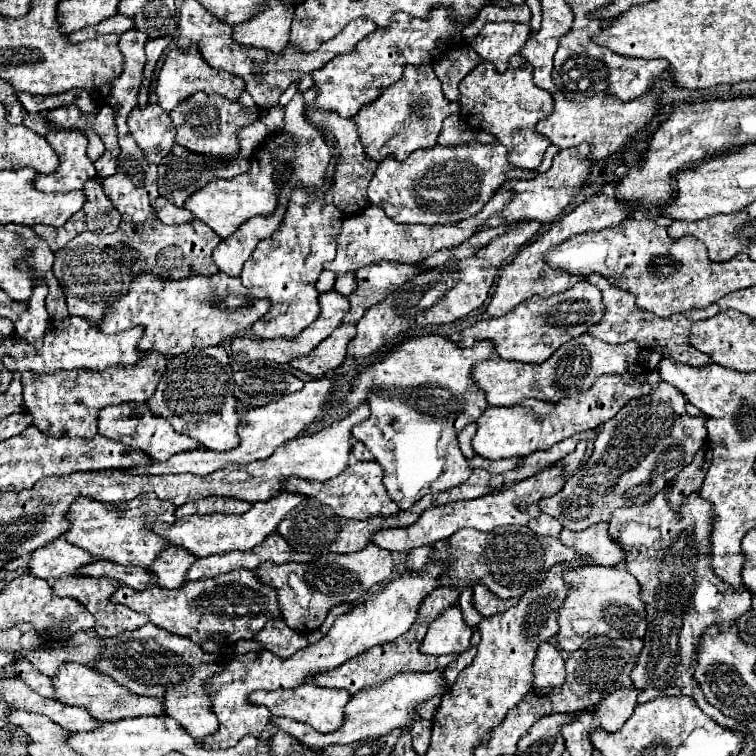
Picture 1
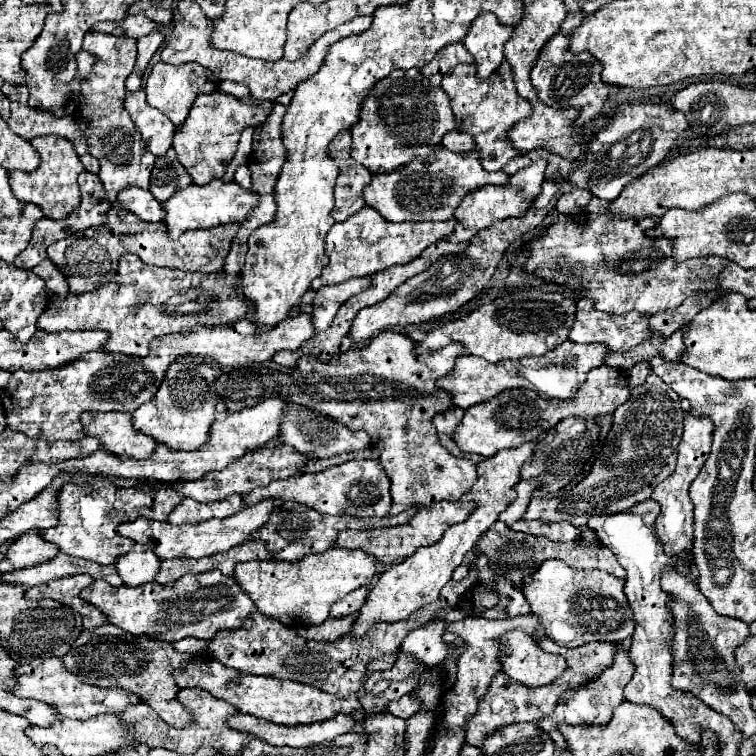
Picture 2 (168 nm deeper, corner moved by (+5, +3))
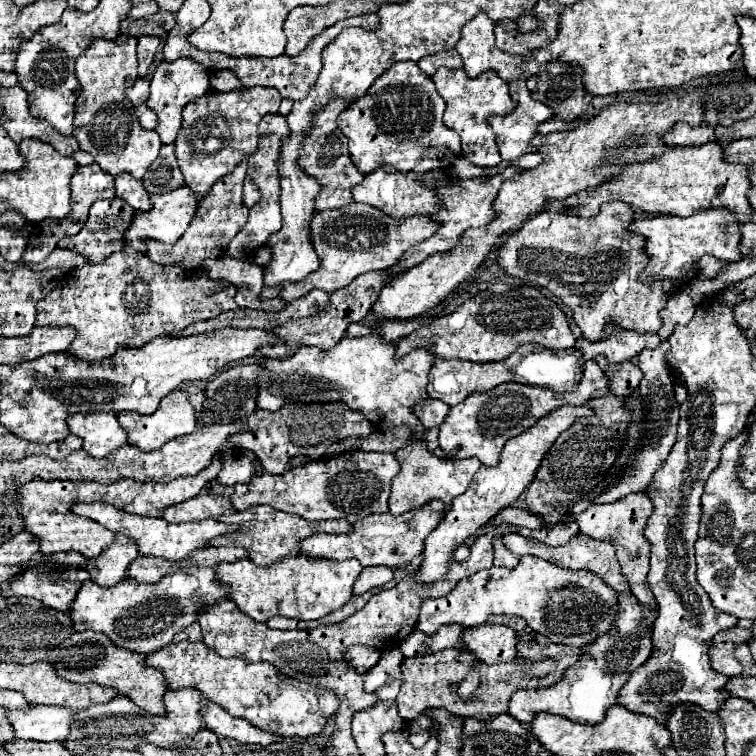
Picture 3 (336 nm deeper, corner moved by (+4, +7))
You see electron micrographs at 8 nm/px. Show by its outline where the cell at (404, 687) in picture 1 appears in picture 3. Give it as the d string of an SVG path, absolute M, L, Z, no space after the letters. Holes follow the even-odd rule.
M208 703L204 707L204 725L214 731L216 735L236 739L246 745L262 745L268 747L270 743L280 741L282 737L276 737L274 733L268 733L264 729L256 729L250 721L244 721L240 717L232 717L226 709L220 709L216 703Z

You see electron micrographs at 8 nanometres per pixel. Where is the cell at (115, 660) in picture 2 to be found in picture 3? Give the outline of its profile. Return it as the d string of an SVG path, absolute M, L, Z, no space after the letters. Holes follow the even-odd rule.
M84 631L84 633L72 633L64 643L60 643L56 649L52 649L48 661L54 665L56 673L72 683L98 683L118 689L120 695L126 695L132 699L140 709L152 715L164 717L164 693L168 691L168 685L164 681L164 673L160 669L148 667L144 653L132 653L130 649L120 649L118 645L112 645L104 633L96 631Z

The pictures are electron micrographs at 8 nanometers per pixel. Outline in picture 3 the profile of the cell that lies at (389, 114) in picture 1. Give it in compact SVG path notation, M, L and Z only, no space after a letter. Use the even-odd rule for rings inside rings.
M396 63L372 83L364 97L354 101L346 111L340 113L338 127L348 137L350 159L364 173L372 173L374 169L384 165L392 165L402 173L442 169L450 167L454 159L462 153L460 135L454 129L448 129L442 121L444 109L444 99L436 93L434 81L428 75L424 75L416 63Z

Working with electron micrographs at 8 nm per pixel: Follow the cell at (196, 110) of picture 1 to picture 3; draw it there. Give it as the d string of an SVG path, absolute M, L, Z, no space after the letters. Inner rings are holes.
M272 87L238 89L232 93L206 93L184 107L182 129L176 137L176 159L184 175L186 185L202 199L216 179L230 173L244 155L250 155L258 147L258 123L266 113L278 113L280 93Z

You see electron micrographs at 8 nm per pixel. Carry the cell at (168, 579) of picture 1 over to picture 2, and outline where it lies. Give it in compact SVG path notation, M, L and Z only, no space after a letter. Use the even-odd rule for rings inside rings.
M135 543L115 561L115 567L123 585L137 587L155 579L155 573L159 569L159 557L155 557L155 553L147 549L147 545Z

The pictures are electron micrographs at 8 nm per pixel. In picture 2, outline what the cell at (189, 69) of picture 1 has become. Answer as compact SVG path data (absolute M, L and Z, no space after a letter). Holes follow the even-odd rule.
M157 63L157 65L153 65L153 69L147 77L147 83L145 83L147 103L151 107L159 109L161 113L165 113L173 121L175 129L179 129L183 125L183 121L187 119L187 113L189 113L197 95L211 93L217 89L219 89L219 79L199 63L185 63L179 67L169 65L169 63Z

